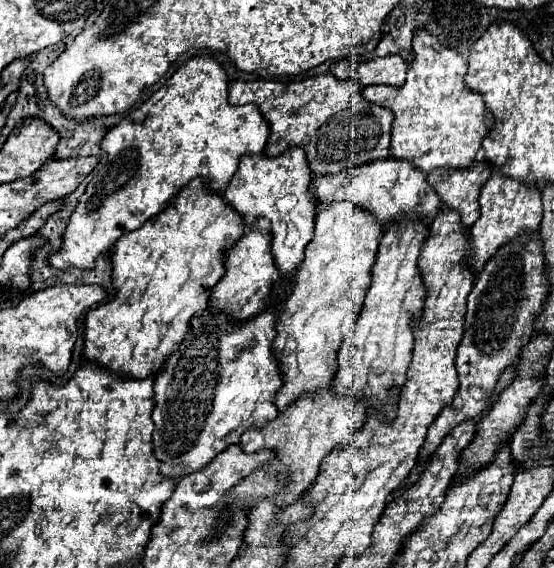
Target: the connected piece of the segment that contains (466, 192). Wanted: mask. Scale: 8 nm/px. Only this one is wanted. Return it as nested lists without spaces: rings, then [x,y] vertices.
[[[479,157],[471,163],[471,167],[461,169],[437,169],[427,175],[431,187],[435,187],[437,195],[447,207],[453,207],[461,213],[463,225],[471,227],[481,211],[479,211],[479,191],[491,175],[489,161]]]

